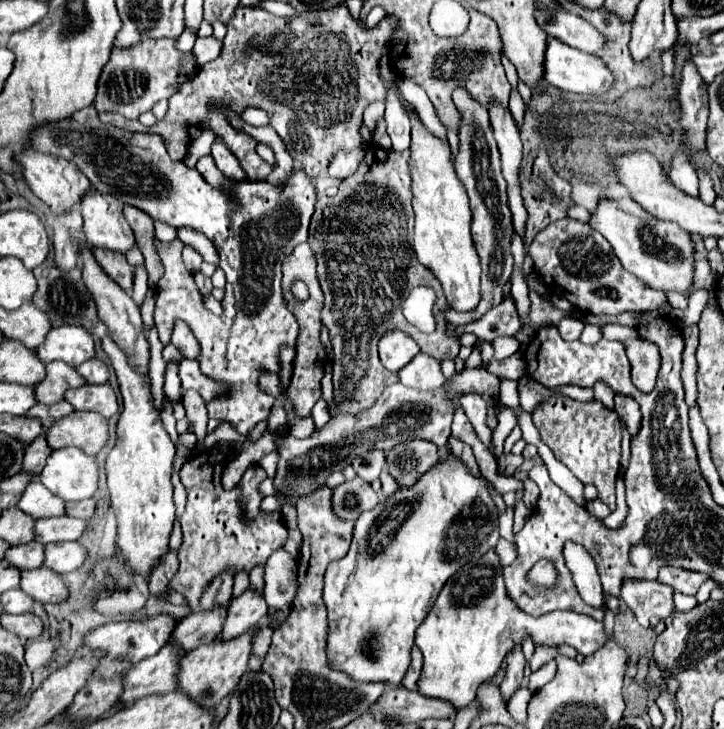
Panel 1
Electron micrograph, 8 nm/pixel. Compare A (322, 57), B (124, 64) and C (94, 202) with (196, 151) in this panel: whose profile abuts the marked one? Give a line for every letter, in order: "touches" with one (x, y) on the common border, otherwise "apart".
A: touches (186, 150)
B: apart
C: apart

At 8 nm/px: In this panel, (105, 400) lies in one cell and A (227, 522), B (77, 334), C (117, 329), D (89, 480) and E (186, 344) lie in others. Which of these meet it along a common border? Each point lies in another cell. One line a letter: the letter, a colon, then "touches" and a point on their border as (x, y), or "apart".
A: apart
B: apart
C: apart
D: apart
E: apart

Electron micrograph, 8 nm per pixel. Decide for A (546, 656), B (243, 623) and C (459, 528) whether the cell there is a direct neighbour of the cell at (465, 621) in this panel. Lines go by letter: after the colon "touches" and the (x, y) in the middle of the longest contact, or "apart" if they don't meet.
A: touches (559, 645)
B: apart
C: touches (463, 567)

